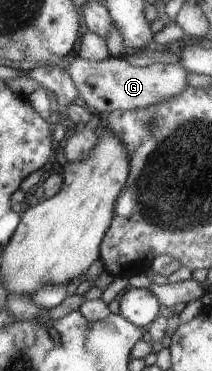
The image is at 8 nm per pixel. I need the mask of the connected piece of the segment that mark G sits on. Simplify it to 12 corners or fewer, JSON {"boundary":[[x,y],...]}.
{"boundary":[[124,56],[68,71],[102,114],[146,108],[189,87],[178,64],[136,67]]}

